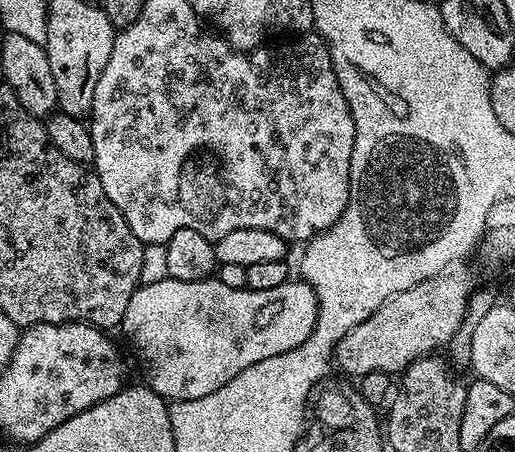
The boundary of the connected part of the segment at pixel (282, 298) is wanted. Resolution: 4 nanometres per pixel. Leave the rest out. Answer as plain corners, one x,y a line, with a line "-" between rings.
167,277
164,281
147,281
139,284
132,299
128,299
121,332
126,332
139,359
146,361
146,369
150,372
148,388
167,402
191,401
220,391
220,387
236,379
240,371
252,367
252,363
300,348
316,327
318,297
314,288
301,279
288,280
280,287
272,287
272,291
233,289
218,280
177,281

